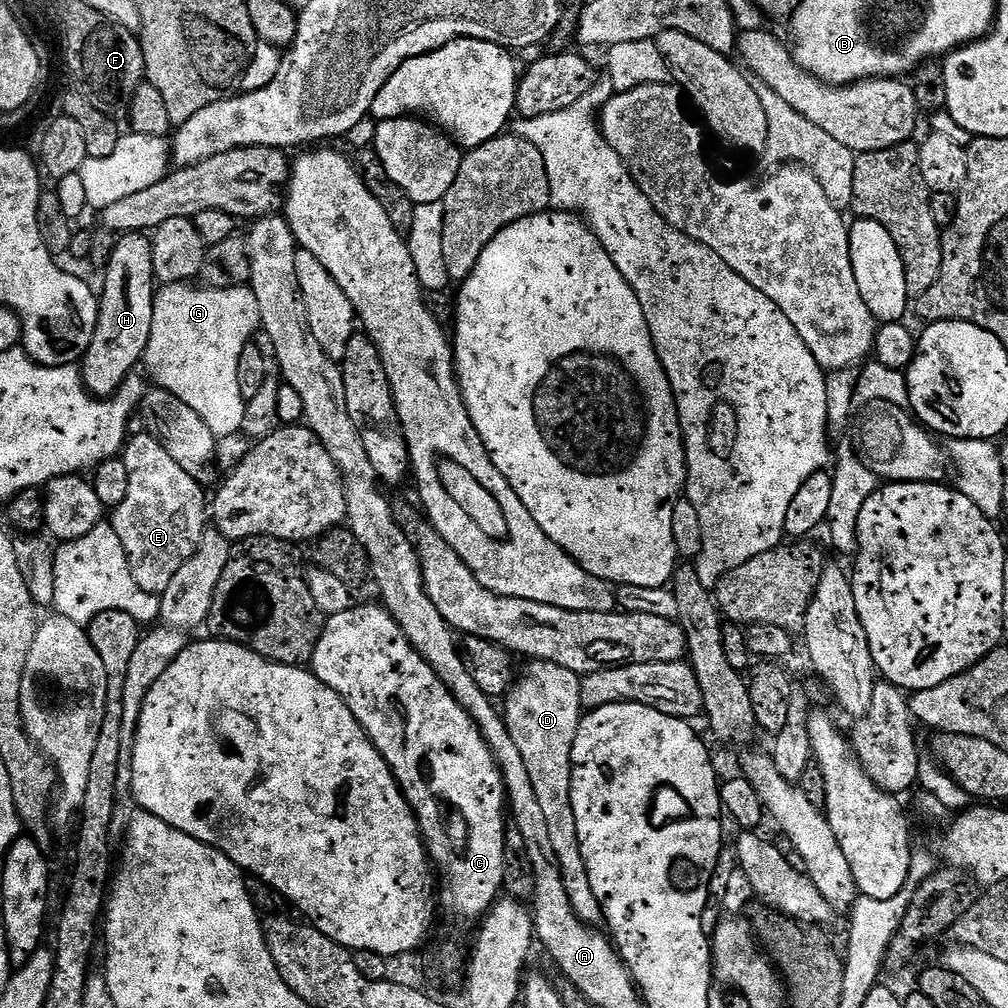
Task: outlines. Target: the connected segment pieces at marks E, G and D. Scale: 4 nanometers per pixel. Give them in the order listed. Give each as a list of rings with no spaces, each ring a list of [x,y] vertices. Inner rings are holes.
[[[146,430],[141,431],[141,436],[135,436],[122,449],[129,475],[126,500],[111,513],[110,523],[122,541],[122,550],[126,550],[134,582],[138,582],[142,590],[162,594],[174,574],[178,574],[178,570],[190,562],[194,550],[198,550],[210,516],[210,504],[206,496],[204,500],[205,485],[190,478],[190,474],[174,462],[158,438]]]
[[[192,282],[182,284],[165,284],[156,293],[156,301],[154,302],[154,326],[150,326],[150,342],[144,351],[142,361],[143,367],[148,367],[148,372],[153,376],[155,383],[159,387],[165,388],[170,394],[174,394],[178,398],[182,398],[182,402],[186,402],[186,406],[190,406],[190,410],[195,410],[202,418],[202,422],[206,422],[206,426],[210,426],[210,430],[216,437],[225,436],[226,434],[234,434],[240,432],[242,426],[242,418],[244,417],[245,401],[242,398],[242,390],[238,390],[238,358],[242,358],[242,350],[253,339],[252,335],[258,332],[260,328],[260,311],[258,310],[258,298],[254,298],[251,287],[242,288],[209,288],[207,286],[199,286]]]
[[[533,660],[524,673],[508,690],[502,704],[502,715],[510,730],[510,738],[518,745],[522,763],[530,773],[534,794],[546,817],[550,843],[562,870],[562,883],[574,914],[586,924],[599,925],[604,919],[598,898],[590,890],[590,874],[586,874],[586,862],[582,862],[582,846],[578,842],[578,822],[574,822],[574,806],[570,802],[572,781],[572,751],[578,726],[586,709],[582,702],[581,676],[574,670],[566,670],[554,662]]]

